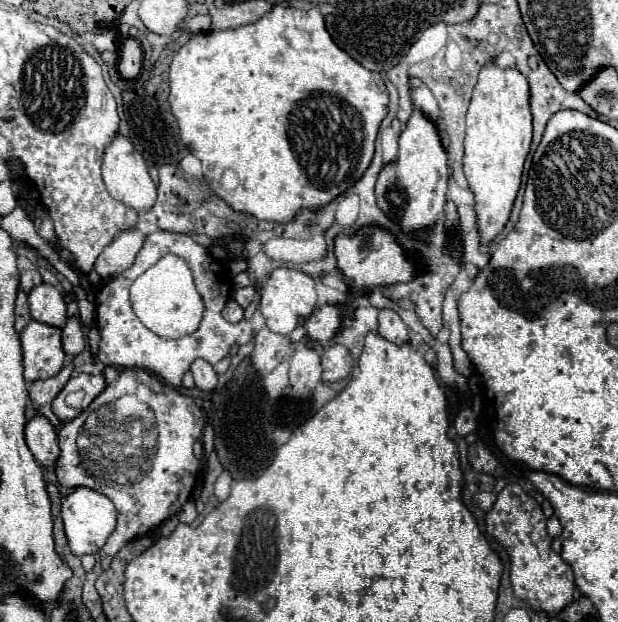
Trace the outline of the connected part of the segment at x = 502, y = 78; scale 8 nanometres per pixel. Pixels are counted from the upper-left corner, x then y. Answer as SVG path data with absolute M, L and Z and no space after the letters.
M489 64L481 70L475 86L465 132L465 156L463 172L475 194L477 230L483 244L491 244L495 236L505 228L515 196L521 186L523 162L531 144L531 108L529 108L529 84L517 68L503 70L497 64Z

